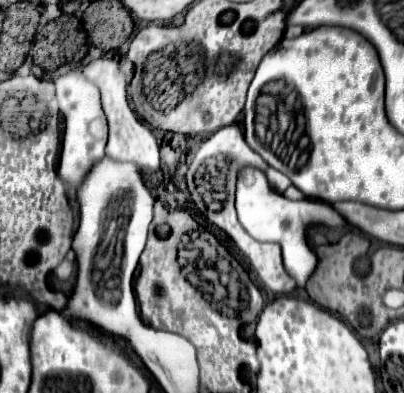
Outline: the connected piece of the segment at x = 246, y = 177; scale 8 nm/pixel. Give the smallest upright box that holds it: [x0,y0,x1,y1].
[236,168,346,286]

